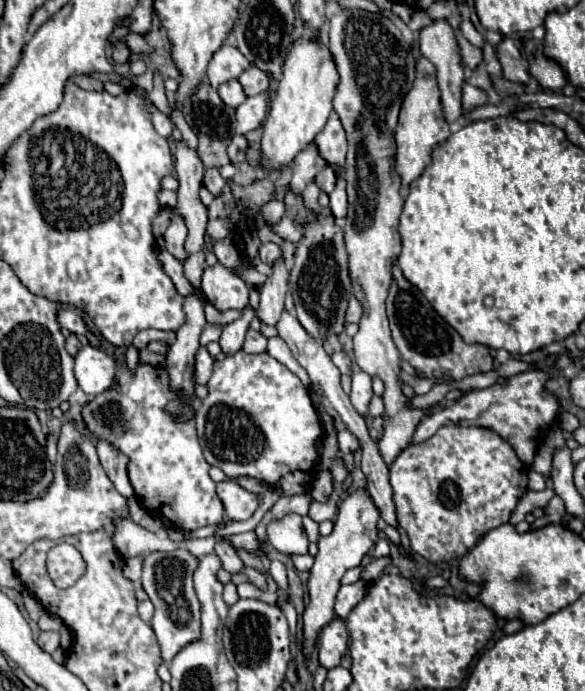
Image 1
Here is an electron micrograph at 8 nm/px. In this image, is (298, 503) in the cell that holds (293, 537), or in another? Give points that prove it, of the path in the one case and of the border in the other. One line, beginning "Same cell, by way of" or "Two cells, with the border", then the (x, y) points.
Two cells, with the border (267, 543), (266, 529), (268, 523), (271, 522), (272, 519), (279, 519), (282, 515), (290, 513), (299, 514), (299, 516), (302, 517)

